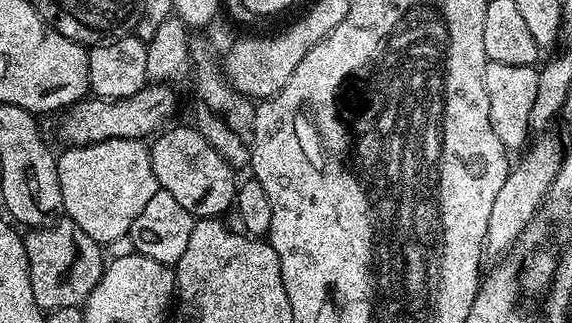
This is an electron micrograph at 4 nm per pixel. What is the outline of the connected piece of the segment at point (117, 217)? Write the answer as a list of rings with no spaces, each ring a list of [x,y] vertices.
[[[113,138],[103,142],[94,142],[90,146],[70,146],[63,154],[57,155],[60,196],[65,217],[75,222],[92,240],[107,244],[117,237],[129,235],[132,224],[140,212],[144,212],[148,200],[156,196],[159,184],[156,172],[152,170],[150,147],[145,141],[137,138]]]

